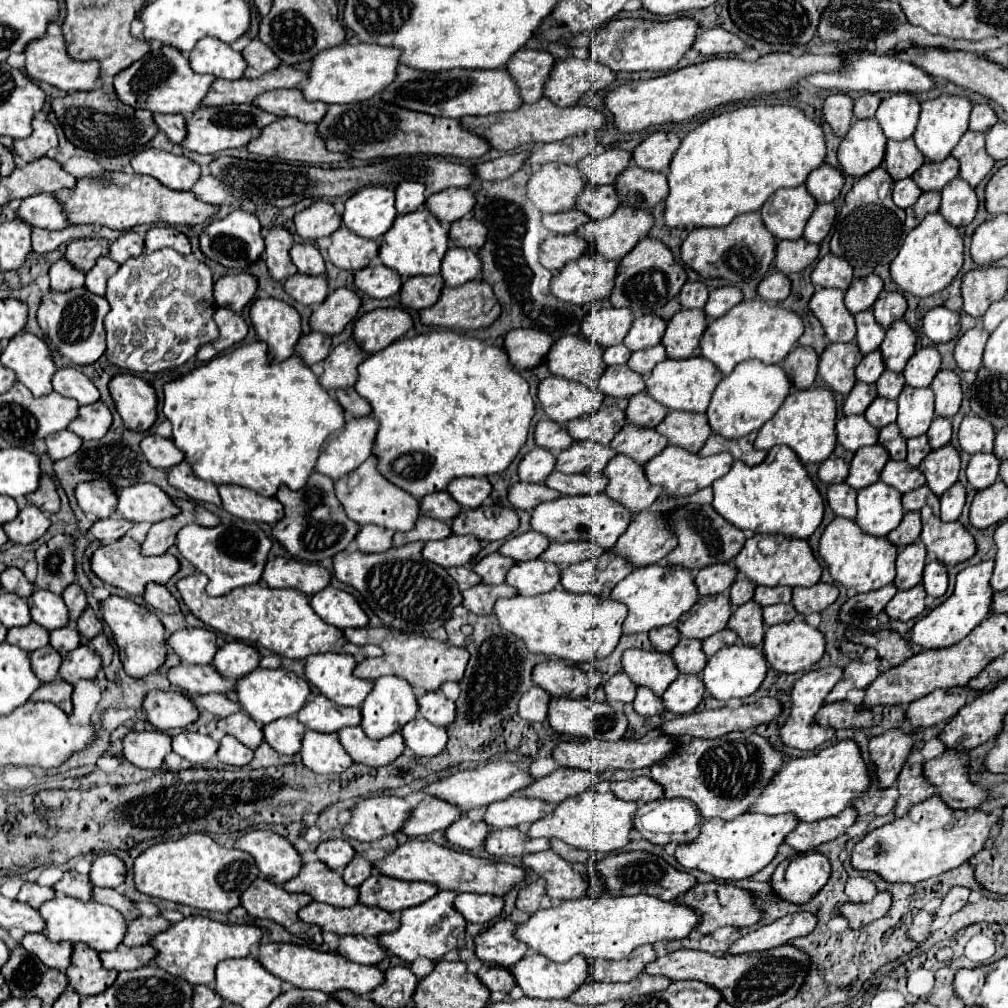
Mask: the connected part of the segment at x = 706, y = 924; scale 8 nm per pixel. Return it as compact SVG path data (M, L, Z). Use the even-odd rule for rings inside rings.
M710 882L710 884L696 884L694 888L690 888L686 894L680 896L680 904L686 904L690 906L692 910L696 910L700 914L700 922L696 926L698 932L702 934L712 934L714 930L722 928L722 926L734 926L734 928L744 928L744 926L752 926L756 924L762 914L754 908L752 904L752 894L746 892L746 890L740 890L736 886L726 886L726 884L716 884L716 882ZM696 892L702 892L704 894L704 900L696 900L694 894Z

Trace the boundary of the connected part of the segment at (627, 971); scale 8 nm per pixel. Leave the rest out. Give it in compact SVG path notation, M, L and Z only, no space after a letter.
M650 944L640 946L624 960L592 960L588 974L594 982L630 982L642 974L648 962L656 960L656 952Z

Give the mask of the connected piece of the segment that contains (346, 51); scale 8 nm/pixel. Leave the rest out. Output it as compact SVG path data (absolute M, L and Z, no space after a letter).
M340 44L330 50L322 50L312 58L308 80L304 86L300 86L300 92L308 102L324 102L324 104L364 102L382 92L394 80L396 66L398 66L398 50L390 50L386 46Z

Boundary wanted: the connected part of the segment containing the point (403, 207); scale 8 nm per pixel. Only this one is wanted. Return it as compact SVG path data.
M400 182L396 188L396 210L398 214L408 214L424 206L424 186L420 182Z

